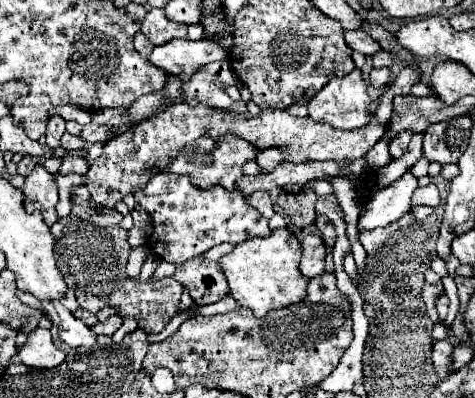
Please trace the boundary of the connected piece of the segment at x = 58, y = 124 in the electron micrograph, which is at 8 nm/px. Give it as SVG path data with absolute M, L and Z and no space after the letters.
M53 115L49 119L49 123L47 123L47 135L45 135L47 137L47 145L51 149L59 147L59 139L61 139L63 133L65 133L65 119L61 115Z

